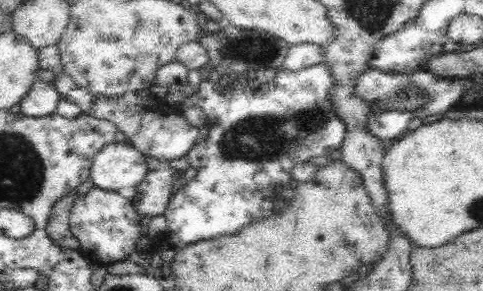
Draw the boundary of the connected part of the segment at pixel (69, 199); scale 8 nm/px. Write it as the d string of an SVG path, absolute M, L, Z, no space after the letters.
M76 191L65 195L55 203L46 225L47 234L61 248L79 250L78 240L70 233L69 214L76 199Z

